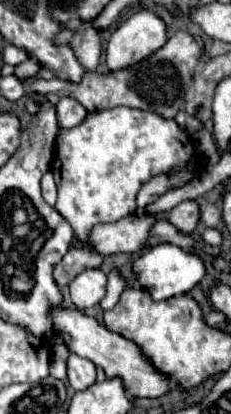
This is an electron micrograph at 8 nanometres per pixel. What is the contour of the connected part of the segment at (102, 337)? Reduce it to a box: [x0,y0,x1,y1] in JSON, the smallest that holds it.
[51,306,169,398]

